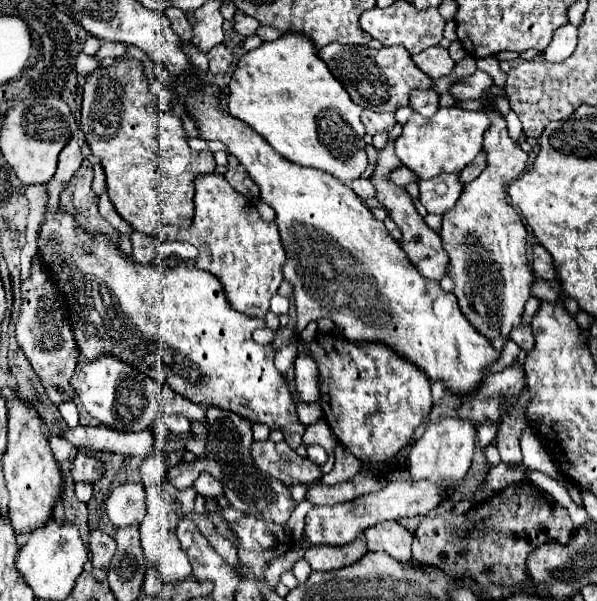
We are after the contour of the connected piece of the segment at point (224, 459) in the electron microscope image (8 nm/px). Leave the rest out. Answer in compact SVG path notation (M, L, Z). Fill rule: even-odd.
M213 406L207 408L207 418L211 422L211 426L207 430L207 456L197 458L191 464L179 462L179 464L171 466L167 470L167 480L175 488L183 490L183 488L193 486L195 476L207 470L209 474L213 474L217 480L221 480L225 484L225 496L229 498L229 502L235 510L241 510L241 512L255 516L255 518L285 524L289 520L291 512L297 508L297 502L291 498L291 492L283 482L259 472L257 468L253 468L251 456L249 456L249 446L253 442L251 422L243 420L235 412L227 412L227 410L213 408Z

